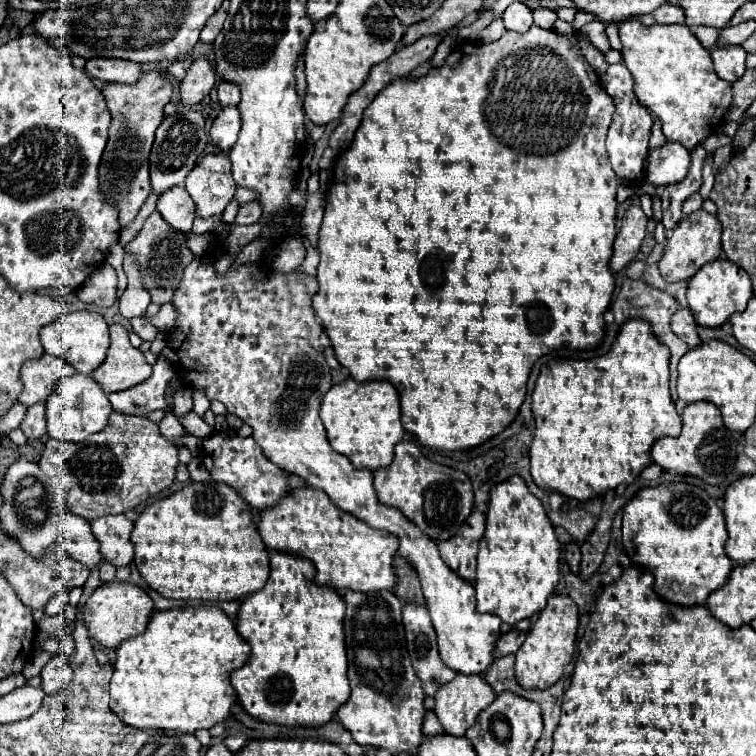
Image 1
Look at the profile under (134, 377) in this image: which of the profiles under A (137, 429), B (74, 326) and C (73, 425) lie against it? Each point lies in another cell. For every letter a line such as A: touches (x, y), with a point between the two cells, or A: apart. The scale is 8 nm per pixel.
A: apart
B: touches (107, 351)
C: touches (98, 384)

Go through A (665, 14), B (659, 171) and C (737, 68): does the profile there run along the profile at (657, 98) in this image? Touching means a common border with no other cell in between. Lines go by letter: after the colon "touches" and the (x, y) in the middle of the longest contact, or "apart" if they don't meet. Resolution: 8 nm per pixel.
A: touches (656, 25)
B: touches (680, 143)
C: touches (716, 69)

